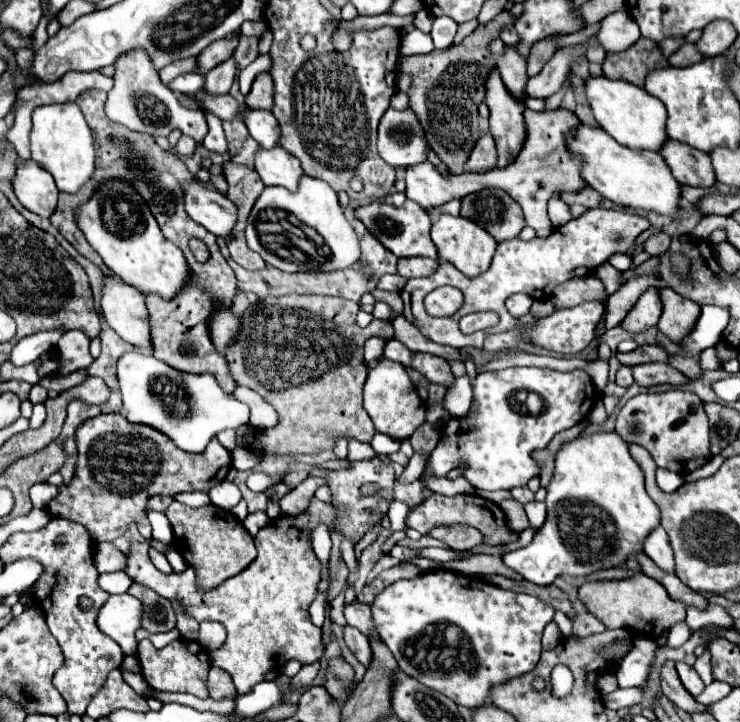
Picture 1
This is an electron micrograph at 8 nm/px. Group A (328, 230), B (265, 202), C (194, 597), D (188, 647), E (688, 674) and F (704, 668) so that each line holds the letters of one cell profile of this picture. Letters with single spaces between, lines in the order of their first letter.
A B
C
D
E
F

